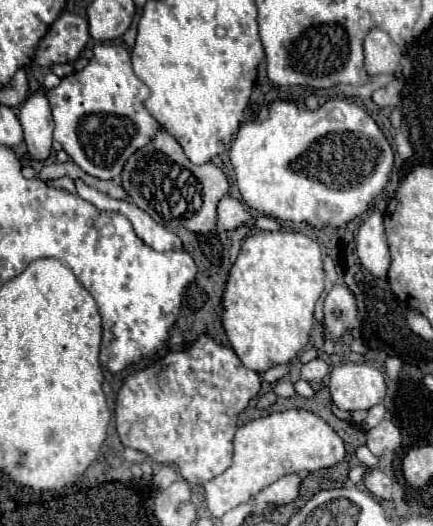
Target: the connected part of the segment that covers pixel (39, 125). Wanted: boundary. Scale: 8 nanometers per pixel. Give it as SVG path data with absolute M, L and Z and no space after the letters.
M36 92L32 94L22 106L20 106L20 124L24 128L24 140L28 146L28 154L32 160L46 162L54 156L52 148L52 112L48 106L48 100L44 94Z

